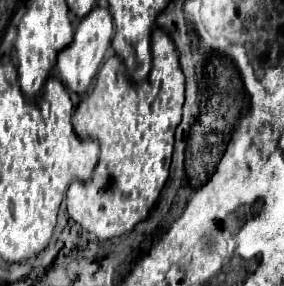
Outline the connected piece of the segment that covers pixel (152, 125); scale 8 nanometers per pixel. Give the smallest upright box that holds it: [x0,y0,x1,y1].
[66,29,184,241]

